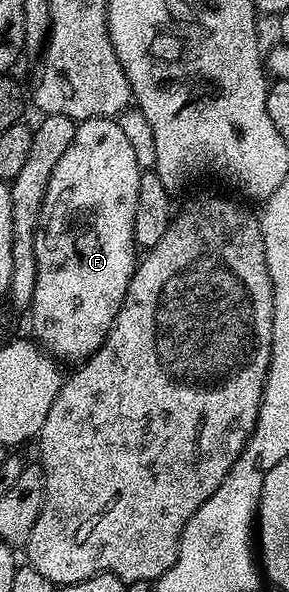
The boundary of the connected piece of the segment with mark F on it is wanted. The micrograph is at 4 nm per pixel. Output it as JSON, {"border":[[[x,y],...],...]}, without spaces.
{"border":[[[113,118],[78,121],[71,148],[63,152],[59,164],[55,164],[55,172],[51,172],[41,209],[41,223],[37,226],[33,245],[37,271],[31,309],[32,337],[54,359],[66,358],[69,362],[77,362],[73,364],[84,363],[104,344],[115,316],[121,311],[135,269],[133,229],[137,219],[137,197],[142,173],[120,121]]]}

